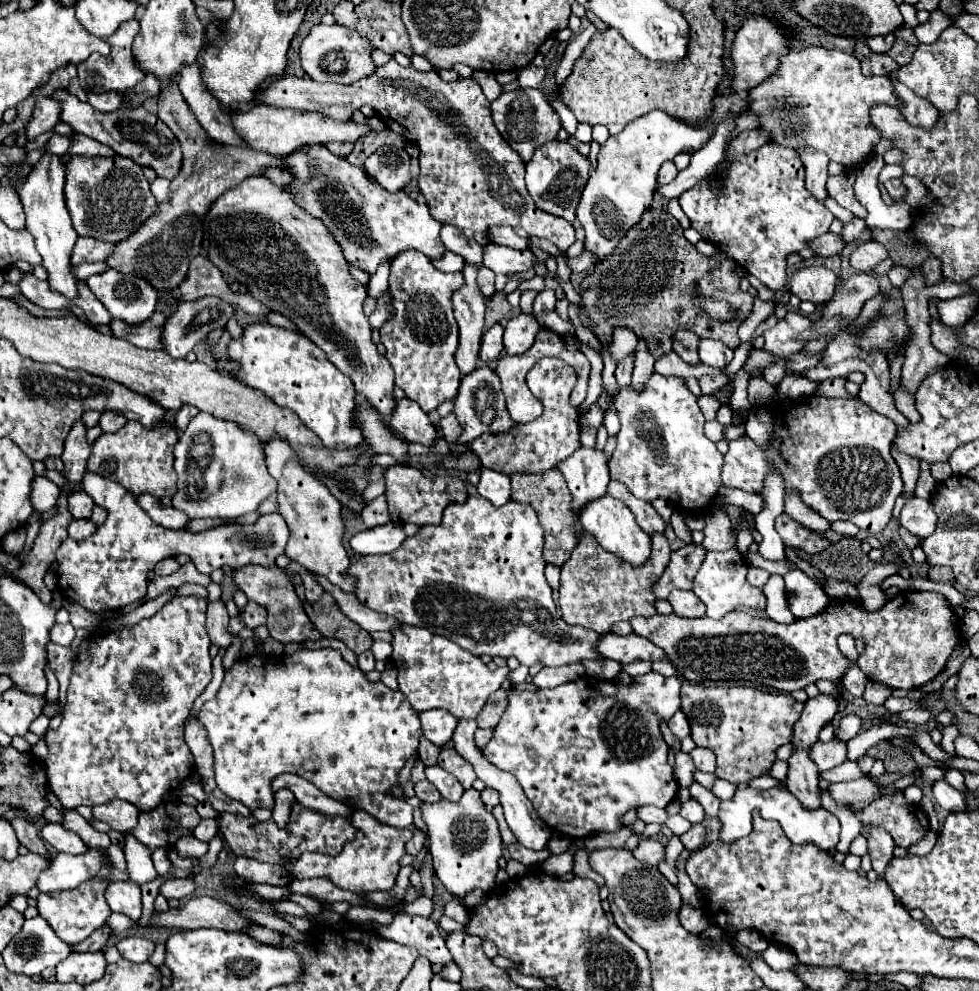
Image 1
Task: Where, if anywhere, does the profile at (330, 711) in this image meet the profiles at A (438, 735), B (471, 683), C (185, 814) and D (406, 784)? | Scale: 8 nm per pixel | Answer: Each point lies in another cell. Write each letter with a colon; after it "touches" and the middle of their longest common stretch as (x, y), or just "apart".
A: touches (420, 723)
B: touches (408, 701)
C: apart
D: touches (404, 765)

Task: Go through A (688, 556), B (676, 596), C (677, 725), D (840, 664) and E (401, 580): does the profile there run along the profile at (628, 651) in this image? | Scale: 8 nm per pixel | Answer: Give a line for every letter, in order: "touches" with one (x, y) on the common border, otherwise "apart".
A: apart
B: apart
C: apart
D: touches (653, 643)
E: touches (595, 649)

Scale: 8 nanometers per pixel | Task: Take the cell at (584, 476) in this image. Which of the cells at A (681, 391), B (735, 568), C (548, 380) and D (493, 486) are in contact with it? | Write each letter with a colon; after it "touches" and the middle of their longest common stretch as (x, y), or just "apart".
A: touches (608, 470)
B: apart
C: touches (567, 456)
D: apart

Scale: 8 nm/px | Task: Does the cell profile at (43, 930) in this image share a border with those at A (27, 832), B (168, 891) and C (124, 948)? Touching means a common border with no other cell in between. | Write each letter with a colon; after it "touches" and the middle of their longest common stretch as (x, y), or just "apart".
A: apart
B: apart
C: apart

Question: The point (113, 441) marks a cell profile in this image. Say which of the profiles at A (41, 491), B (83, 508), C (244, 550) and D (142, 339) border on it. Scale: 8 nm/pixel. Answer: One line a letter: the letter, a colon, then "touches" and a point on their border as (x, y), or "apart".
A: apart
B: apart
C: touches (112, 480)
D: apart

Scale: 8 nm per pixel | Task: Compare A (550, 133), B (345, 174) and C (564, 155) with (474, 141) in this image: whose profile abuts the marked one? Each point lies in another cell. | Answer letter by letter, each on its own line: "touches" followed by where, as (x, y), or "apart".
A: touches (502, 135)
B: touches (431, 214)
C: touches (537, 206)

